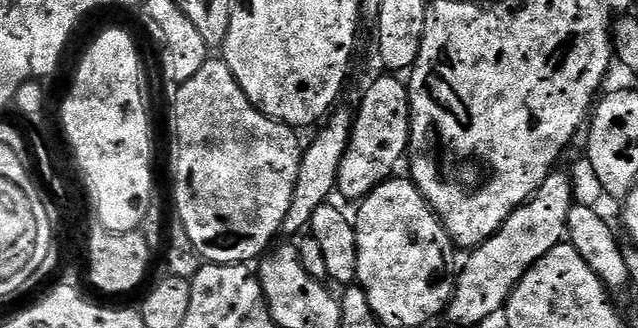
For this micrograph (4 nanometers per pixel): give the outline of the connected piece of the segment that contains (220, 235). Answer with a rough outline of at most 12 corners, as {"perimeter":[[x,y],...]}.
{"perimeter":[[222,60],[175,94],[175,210],[216,266],[280,237],[304,152]]}

